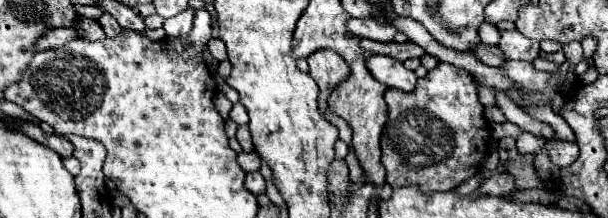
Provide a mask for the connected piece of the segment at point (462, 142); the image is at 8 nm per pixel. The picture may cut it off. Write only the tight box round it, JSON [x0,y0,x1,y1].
[381,63,491,193]

